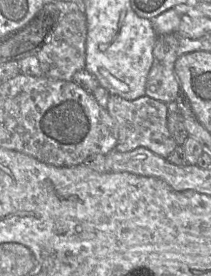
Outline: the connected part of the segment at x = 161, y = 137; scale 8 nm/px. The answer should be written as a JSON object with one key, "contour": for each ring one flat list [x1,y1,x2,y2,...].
{"contour":[[110,95,107,111,113,118,118,129,116,151,127,152,143,147,158,156,166,158,177,147,177,143,167,128,167,116,170,111,168,104,147,95,133,101,125,100,118,95]]}

